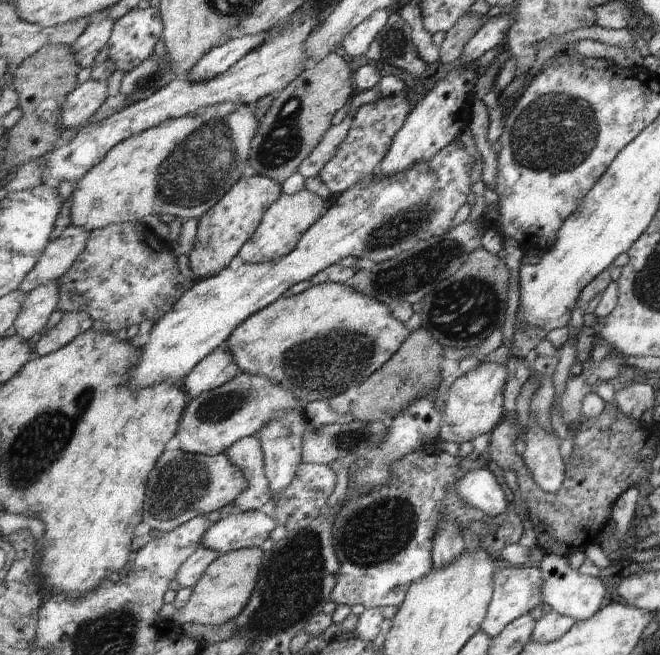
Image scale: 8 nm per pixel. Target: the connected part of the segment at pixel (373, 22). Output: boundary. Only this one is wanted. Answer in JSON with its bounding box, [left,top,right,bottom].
[342,10,391,59]

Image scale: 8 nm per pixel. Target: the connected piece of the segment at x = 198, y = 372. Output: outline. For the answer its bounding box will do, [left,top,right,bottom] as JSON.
[185,345,241,399]

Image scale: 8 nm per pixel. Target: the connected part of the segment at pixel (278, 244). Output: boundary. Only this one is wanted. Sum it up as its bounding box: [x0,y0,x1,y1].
[240,190,325,264]

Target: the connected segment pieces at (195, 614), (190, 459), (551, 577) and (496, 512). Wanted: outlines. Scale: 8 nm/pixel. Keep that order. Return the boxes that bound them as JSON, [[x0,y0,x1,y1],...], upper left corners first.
[[163,547,264,626],[143,449,249,531],[540,554,605,622],[457,465,512,517]]

